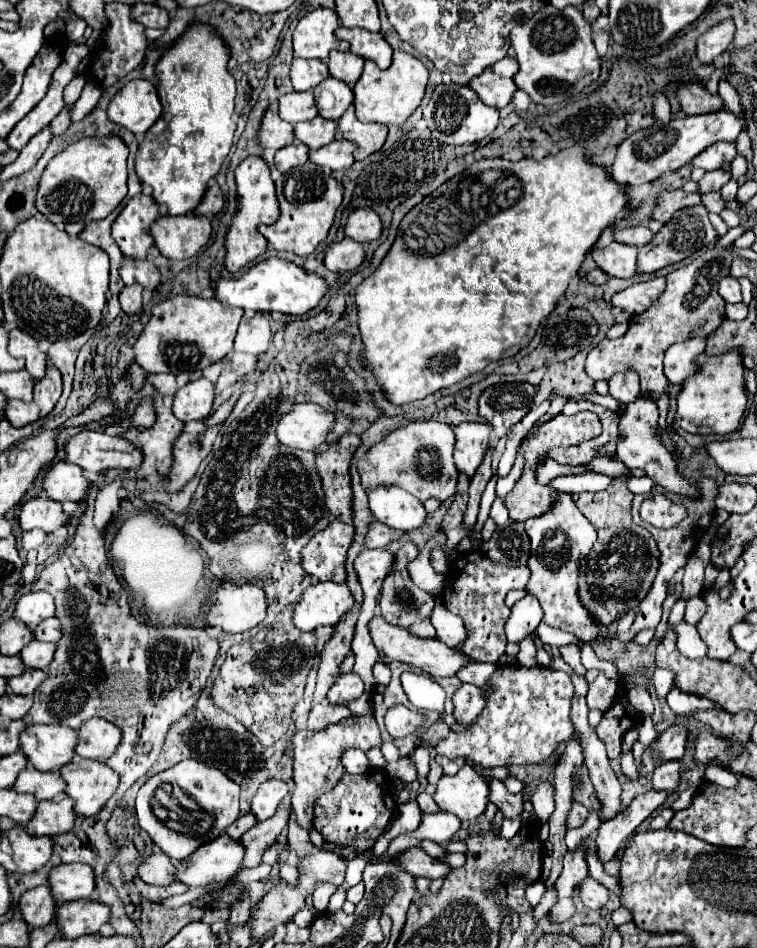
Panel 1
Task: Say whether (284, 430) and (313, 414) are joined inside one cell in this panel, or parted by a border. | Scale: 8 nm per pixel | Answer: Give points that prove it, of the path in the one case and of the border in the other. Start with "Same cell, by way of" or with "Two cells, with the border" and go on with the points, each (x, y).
Same cell, by way of (301, 429)

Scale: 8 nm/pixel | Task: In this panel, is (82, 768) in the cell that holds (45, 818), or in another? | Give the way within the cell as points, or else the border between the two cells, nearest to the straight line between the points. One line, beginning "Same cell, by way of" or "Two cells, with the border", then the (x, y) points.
Two cells, with the border (65, 795), (70, 796), (75, 801), (74, 809), (76, 810), (77, 814)

